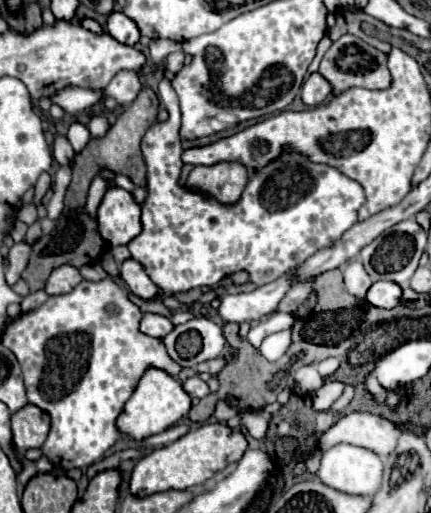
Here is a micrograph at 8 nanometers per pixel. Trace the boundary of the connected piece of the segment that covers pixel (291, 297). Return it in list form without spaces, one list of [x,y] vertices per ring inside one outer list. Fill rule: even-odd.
[[[314,278],[296,282],[296,284],[286,292],[286,296],[280,300],[280,304],[276,306],[274,312],[296,312],[296,308],[298,308],[298,306],[308,298],[308,294],[312,292],[312,284],[314,284]]]

